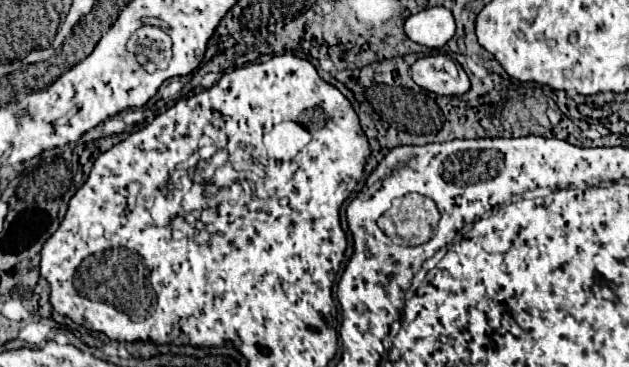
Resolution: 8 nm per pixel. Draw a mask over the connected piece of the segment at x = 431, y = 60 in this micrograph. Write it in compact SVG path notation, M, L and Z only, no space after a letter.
M434 54L418 58L410 68L412 80L434 94L456 96L470 88L470 80L460 64L456 64L446 54Z

